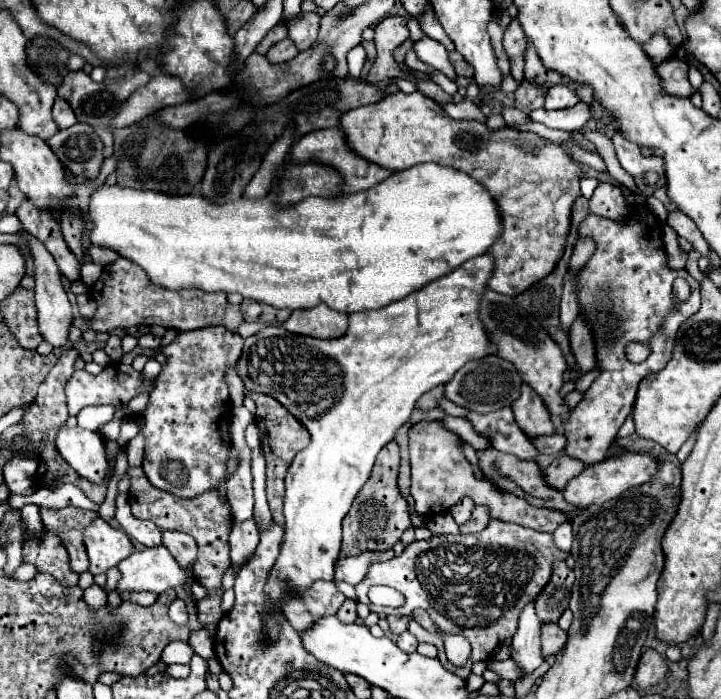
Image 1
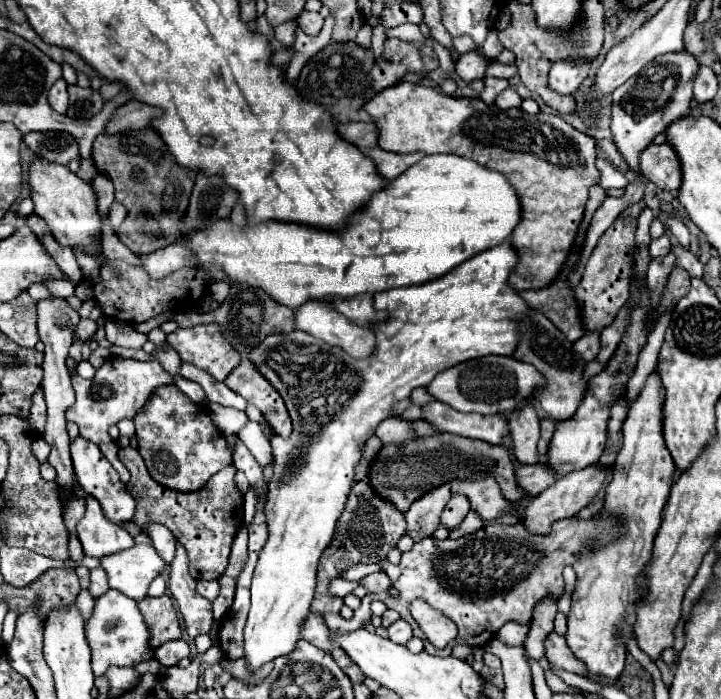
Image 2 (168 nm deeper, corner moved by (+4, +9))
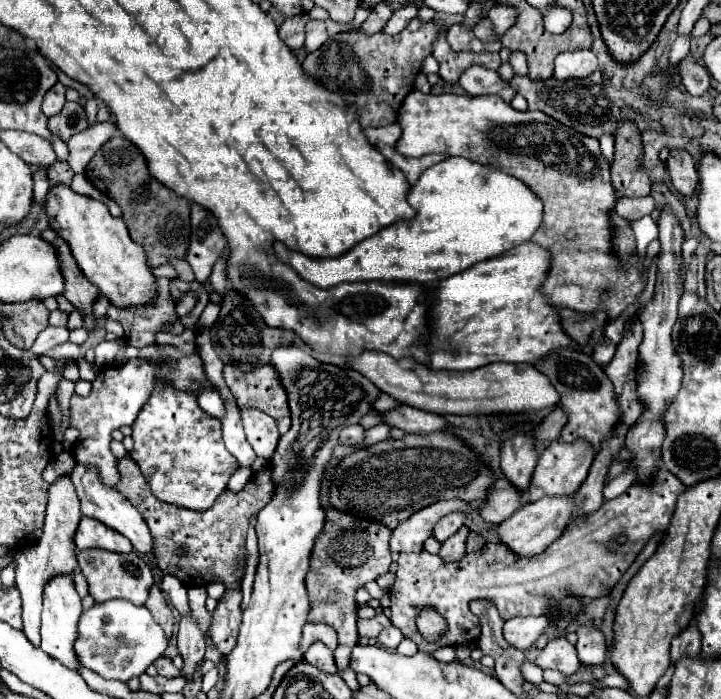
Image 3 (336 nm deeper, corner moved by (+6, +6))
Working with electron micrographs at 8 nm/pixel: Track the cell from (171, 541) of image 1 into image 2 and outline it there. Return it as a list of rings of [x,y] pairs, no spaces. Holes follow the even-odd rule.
[[[177,541],[177,553],[171,563],[169,589],[179,603],[187,633],[191,637],[197,637],[201,633],[209,633],[215,619],[211,613],[211,601],[207,601],[195,591],[195,579],[189,575],[187,565],[187,549]]]

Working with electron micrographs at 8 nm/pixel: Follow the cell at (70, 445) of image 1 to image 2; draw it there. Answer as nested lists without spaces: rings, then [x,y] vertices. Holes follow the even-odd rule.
[[[79,435],[77,439],[71,441],[71,459],[73,459],[73,467],[75,467],[79,485],[101,503],[103,513],[117,525],[121,525],[123,521],[131,521],[133,511],[135,511],[135,501],[129,495],[129,491],[125,489],[125,485],[119,481],[119,475],[115,473],[111,463],[105,459],[101,449],[95,443],[91,443]]]

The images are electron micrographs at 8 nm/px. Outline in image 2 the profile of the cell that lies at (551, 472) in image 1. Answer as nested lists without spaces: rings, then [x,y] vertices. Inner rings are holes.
[[[545,461],[517,467],[517,481],[519,481],[521,489],[523,489],[529,497],[535,497],[535,495],[539,495],[543,489],[547,489],[547,487],[555,481],[555,477],[557,477],[555,471],[551,471]]]

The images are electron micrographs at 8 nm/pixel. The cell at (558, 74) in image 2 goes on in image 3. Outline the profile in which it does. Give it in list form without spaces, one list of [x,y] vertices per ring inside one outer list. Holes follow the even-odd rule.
[[[575,50],[575,52],[561,52],[555,58],[555,78],[585,78],[593,74],[597,68],[597,56],[591,50]]]

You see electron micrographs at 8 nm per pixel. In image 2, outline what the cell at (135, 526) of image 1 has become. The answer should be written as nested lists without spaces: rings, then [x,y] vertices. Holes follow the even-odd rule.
[[[147,523],[143,527],[143,533],[149,535],[149,539],[151,539],[153,547],[157,549],[157,553],[167,563],[171,563],[173,557],[175,557],[175,537],[173,537],[173,533],[167,527],[159,525],[159,523]]]

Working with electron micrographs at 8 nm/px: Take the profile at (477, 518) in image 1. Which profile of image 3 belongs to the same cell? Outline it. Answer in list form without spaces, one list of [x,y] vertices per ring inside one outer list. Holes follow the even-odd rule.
[[[459,532],[451,538],[447,538],[443,544],[441,544],[441,550],[439,550],[439,556],[445,560],[445,562],[457,562],[465,556],[465,532]]]

